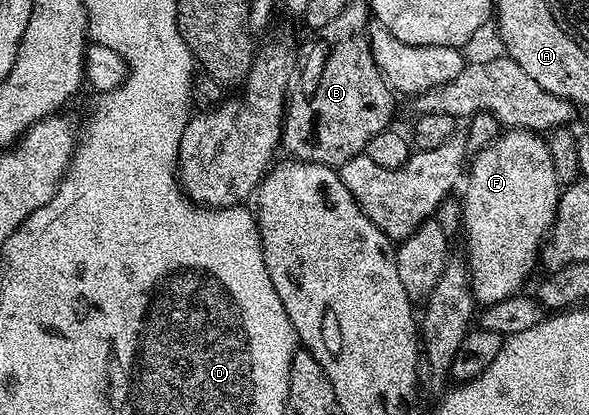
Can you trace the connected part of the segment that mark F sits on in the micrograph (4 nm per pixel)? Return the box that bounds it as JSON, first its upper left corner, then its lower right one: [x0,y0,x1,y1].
[463,130,562,305]

